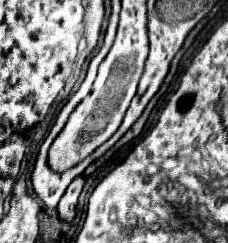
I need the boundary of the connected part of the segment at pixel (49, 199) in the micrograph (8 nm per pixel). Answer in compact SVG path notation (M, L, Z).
M110 139L110 141L104 143L96 153L92 153L90 157L86 157L86 159L80 161L76 167L72 167L72 169L68 169L68 171L64 171L64 173L54 173L54 171L48 167L48 161L46 161L48 151L42 147L42 151L40 151L38 157L36 157L34 171L32 171L32 189L34 189L34 193L42 199L42 203L44 203L46 207L54 209L54 207L58 205L60 197L64 195L66 187L68 187L78 175L82 175L84 169L86 169L92 161L96 161L96 159L112 145L112 141L118 141L118 139Z

